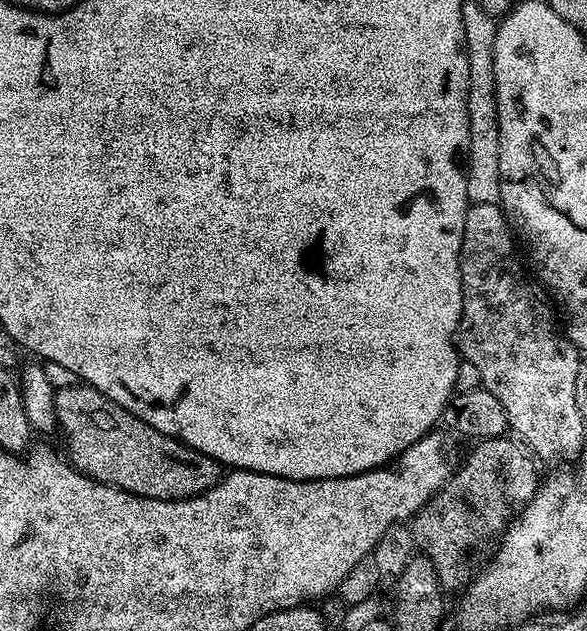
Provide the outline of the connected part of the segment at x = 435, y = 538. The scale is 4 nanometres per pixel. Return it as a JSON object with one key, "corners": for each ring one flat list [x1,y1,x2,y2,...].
{"corners":[[517,437,483,438,466,458,462,471,455,473,450,481,414,515,412,531,417,549,429,558,443,591,465,591,474,581,475,574,482,569,482,553,499,541,500,535,512,519,534,498,540,485,540,473,534,467,536,458]]}

